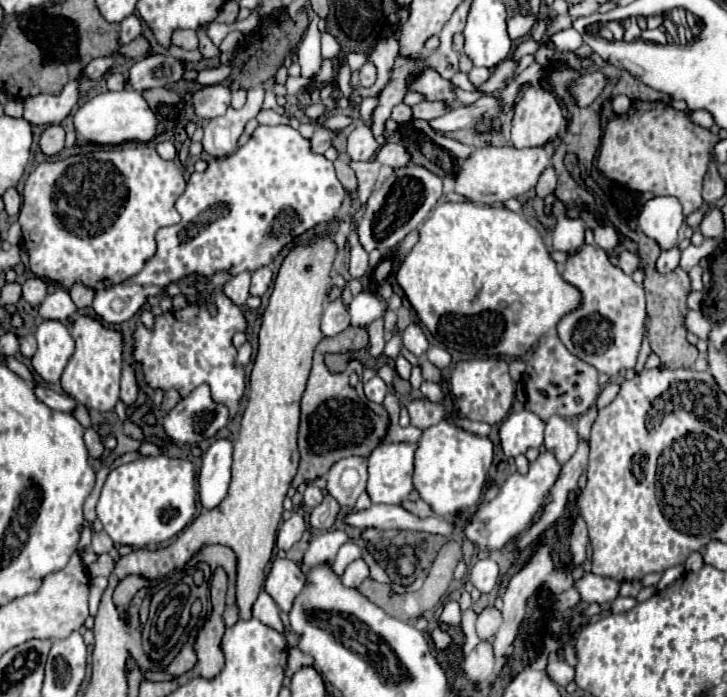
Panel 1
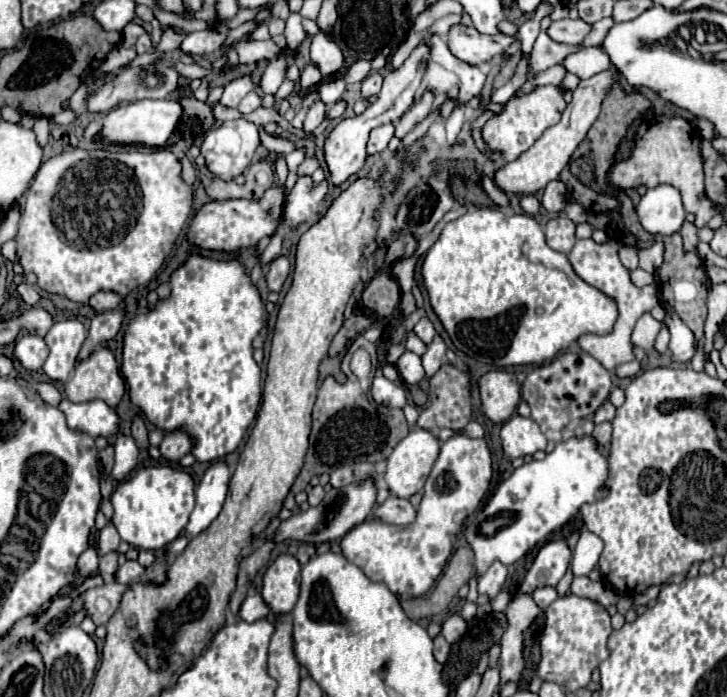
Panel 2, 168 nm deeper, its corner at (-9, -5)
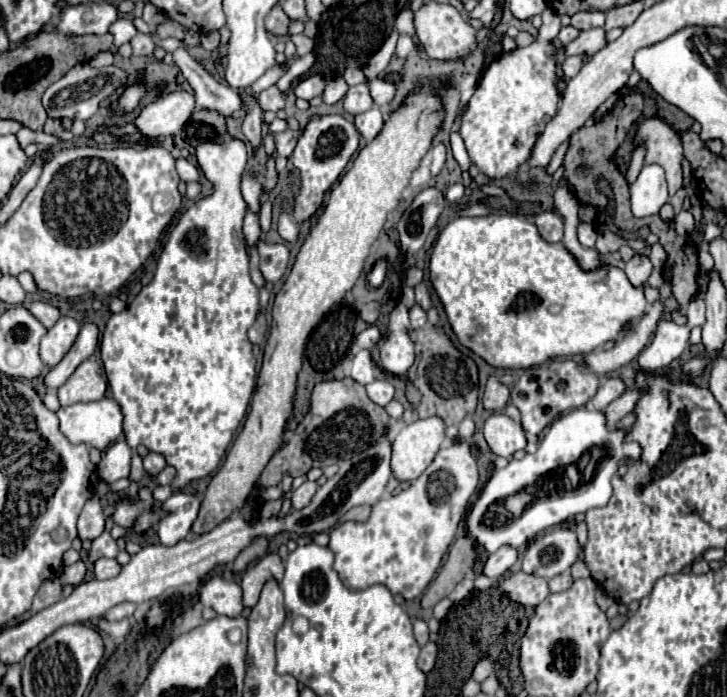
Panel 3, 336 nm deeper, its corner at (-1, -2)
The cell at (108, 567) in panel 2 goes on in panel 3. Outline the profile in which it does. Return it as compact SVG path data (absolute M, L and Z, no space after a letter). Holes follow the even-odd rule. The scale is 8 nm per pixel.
M99 558L95 562L95 578L99 580L107 580L107 578L113 578L121 572L121 566L117 564L117 560L111 560L111 558Z

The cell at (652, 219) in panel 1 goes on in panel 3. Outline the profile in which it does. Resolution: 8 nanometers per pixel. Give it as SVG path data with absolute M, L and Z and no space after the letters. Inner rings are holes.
M657 164L643 166L637 180L631 184L631 210L633 216L645 218L659 214L659 210L669 202L665 172Z

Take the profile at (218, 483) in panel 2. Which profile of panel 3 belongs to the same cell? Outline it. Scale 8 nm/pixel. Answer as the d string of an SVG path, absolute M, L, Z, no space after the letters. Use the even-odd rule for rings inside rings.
M177 490L165 500L163 508L167 516L159 522L159 540L165 546L173 546L189 534L201 508L201 496Z

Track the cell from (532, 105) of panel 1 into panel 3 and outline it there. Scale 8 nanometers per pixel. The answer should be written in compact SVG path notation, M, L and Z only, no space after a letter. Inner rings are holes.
M545 8L541 16L543 24L531 46L503 54L485 70L475 94L469 100L469 110L461 120L459 132L465 140L471 162L477 164L477 168L489 178L509 176L527 162L537 136L553 118L559 104L551 40L557 38L561 20L551 8Z

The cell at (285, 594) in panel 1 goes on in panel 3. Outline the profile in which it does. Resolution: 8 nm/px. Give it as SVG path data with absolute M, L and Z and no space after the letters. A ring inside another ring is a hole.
M267 554L265 558L261 558L259 562L251 564L247 568L247 572L243 574L243 580L241 580L241 588L243 588L243 604L253 608L259 600L259 594L263 590L263 586L269 582L269 580L277 580L281 582L283 578L283 560L279 554Z

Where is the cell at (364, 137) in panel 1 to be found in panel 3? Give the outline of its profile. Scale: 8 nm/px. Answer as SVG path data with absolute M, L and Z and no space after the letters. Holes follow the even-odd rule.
M373 106L371 110L357 114L354 117L354 124L357 126L359 134L361 134L367 142L371 142L371 140L381 132L381 128L383 128L385 120L383 120L381 110L379 110L377 106Z

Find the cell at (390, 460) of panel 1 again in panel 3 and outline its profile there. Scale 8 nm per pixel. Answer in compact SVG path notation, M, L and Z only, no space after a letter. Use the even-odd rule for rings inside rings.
M437 418L415 420L399 430L391 450L391 470L399 482L409 482L433 462L445 438L445 424Z

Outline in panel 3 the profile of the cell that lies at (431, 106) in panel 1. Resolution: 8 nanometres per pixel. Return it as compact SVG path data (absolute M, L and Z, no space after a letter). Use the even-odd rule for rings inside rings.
M593 28L587 32L581 32L573 42L565 44L565 56L575 56L575 54L595 54L605 46L605 30L603 28Z

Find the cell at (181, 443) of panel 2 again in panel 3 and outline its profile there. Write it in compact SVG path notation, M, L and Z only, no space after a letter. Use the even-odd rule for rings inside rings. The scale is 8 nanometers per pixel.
M149 452L145 458L143 458L143 464L145 464L145 470L155 476L159 474L163 468L165 468L165 456L163 454L157 454L157 452Z

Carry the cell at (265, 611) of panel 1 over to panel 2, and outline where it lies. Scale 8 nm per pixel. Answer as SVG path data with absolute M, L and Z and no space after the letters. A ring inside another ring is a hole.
M251 591L245 601L241 603L239 607L239 617L247 623L253 623L253 621L259 621L259 619L265 619L269 615L269 607L265 607L261 595L257 591Z

